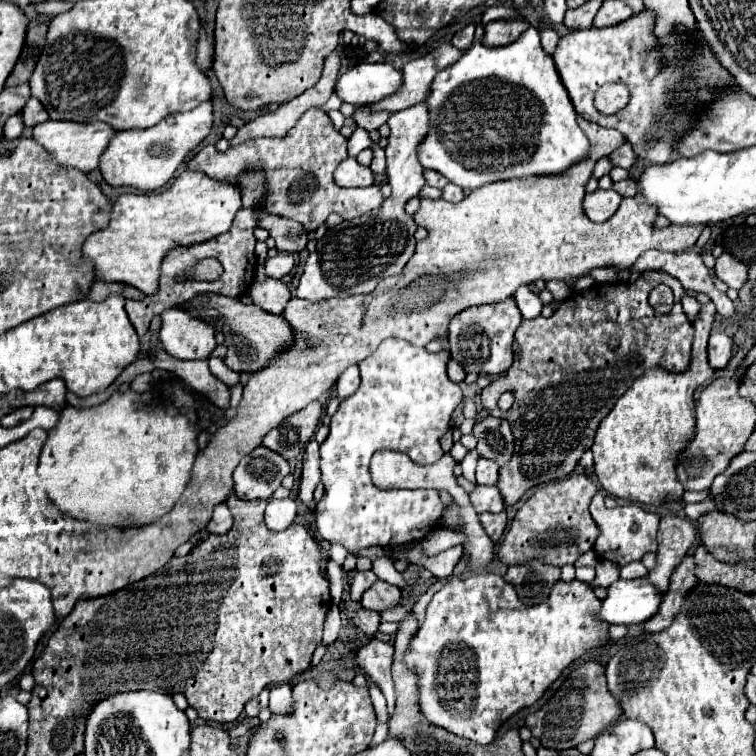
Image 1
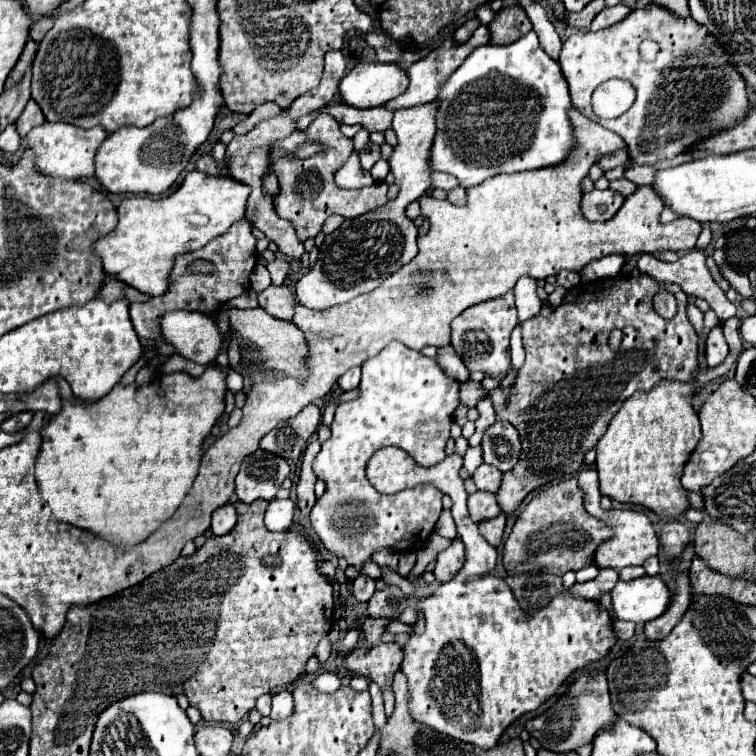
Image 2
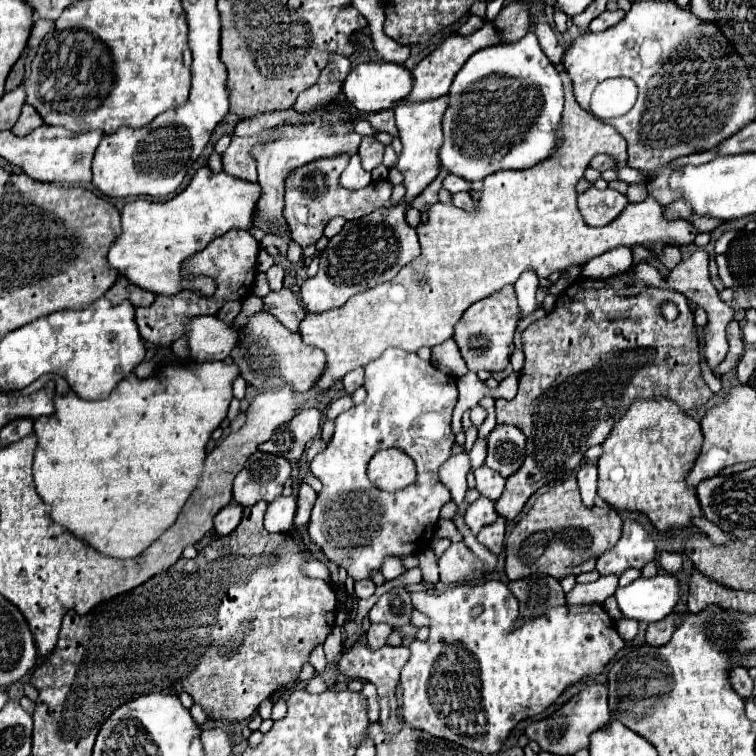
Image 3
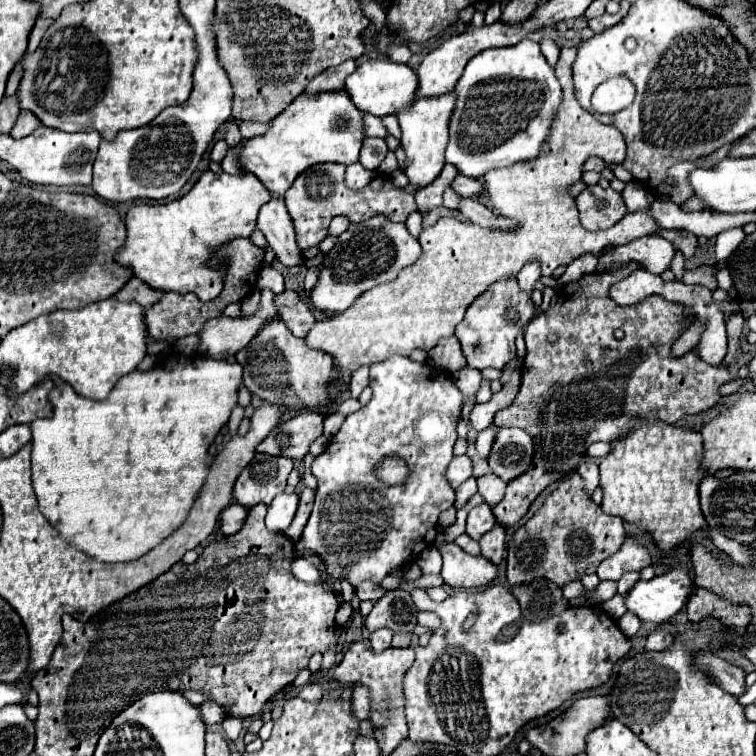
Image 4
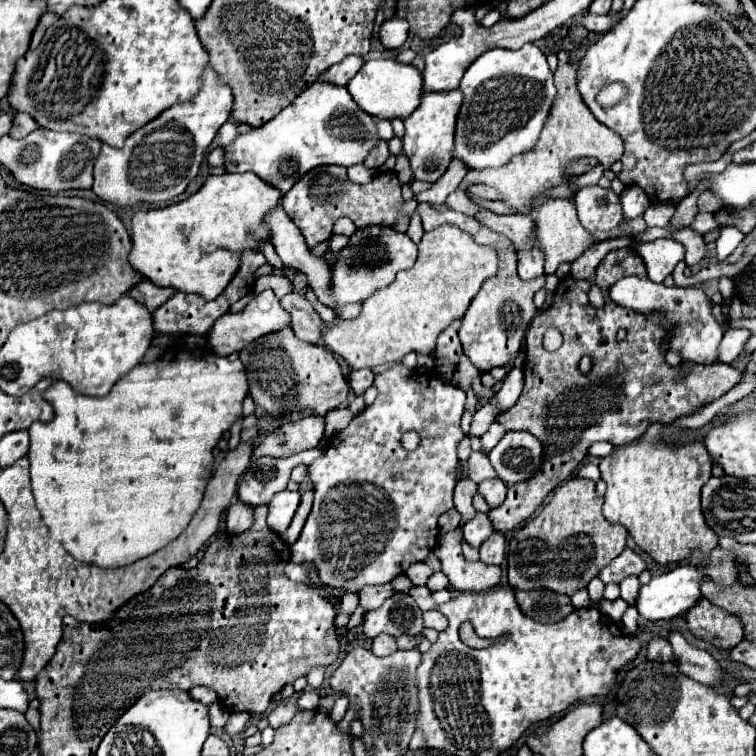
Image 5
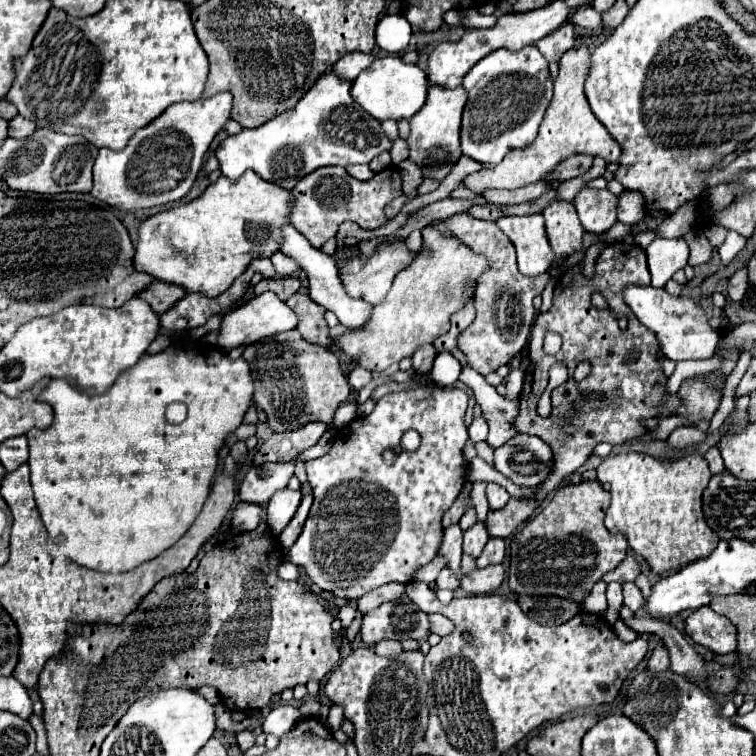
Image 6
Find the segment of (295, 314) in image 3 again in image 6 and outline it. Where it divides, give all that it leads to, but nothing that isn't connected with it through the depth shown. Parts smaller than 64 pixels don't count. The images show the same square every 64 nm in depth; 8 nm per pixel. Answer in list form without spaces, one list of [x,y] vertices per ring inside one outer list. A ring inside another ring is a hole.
[[[296,292],[294,296],[288,298],[286,302],[296,314],[298,314],[298,332],[312,344],[320,344],[320,346],[334,346],[332,338],[330,338],[330,328],[324,320],[326,310],[316,304],[314,300],[310,300],[308,294],[300,294]]]

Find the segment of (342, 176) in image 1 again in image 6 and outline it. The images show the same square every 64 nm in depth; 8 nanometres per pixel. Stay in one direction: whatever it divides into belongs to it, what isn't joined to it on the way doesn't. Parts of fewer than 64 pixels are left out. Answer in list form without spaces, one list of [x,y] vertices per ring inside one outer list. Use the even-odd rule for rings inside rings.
[[[356,164],[356,166],[346,166],[346,172],[350,172],[350,176],[358,178],[358,180],[370,180],[374,176],[374,172],[368,168],[368,164]]]

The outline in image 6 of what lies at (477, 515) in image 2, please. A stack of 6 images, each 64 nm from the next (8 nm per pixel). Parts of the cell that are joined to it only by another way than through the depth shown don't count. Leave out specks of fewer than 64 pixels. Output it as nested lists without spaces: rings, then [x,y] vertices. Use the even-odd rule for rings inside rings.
[[[476,522],[470,530],[464,532],[464,554],[470,554],[472,558],[478,558],[482,554],[482,548],[486,546],[488,542],[488,532],[486,532],[486,526],[484,522]]]

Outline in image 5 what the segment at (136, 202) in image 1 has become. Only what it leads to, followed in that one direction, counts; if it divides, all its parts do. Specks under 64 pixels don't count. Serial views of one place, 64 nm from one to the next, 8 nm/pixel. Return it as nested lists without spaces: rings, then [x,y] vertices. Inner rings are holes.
[[[254,172],[208,176],[204,186],[186,198],[184,202],[156,208],[148,212],[136,212],[132,218],[132,252],[130,264],[158,286],[170,286],[180,292],[192,292],[206,300],[214,300],[224,292],[228,282],[240,268],[242,252],[258,250],[260,242],[270,240],[270,232],[264,226],[268,212],[278,208],[282,192],[260,180]]]

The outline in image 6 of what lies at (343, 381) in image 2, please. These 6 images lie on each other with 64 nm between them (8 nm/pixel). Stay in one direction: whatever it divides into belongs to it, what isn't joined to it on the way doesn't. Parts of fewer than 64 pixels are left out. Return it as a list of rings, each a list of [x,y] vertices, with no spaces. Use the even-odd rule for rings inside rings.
[[[358,366],[358,368],[348,376],[348,380],[350,380],[350,386],[352,386],[354,390],[360,390],[362,386],[366,386],[366,384],[372,380],[372,372],[366,370],[366,368],[362,368],[362,366]]]

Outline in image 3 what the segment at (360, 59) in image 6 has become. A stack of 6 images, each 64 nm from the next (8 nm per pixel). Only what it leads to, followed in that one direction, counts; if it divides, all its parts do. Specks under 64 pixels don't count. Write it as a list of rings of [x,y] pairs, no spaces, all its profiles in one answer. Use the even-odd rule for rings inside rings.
[[[334,56],[332,62],[322,70],[318,82],[298,96],[294,110],[312,112],[314,108],[320,108],[322,104],[326,104],[328,100],[338,96],[342,92],[342,84],[350,70],[352,70],[352,64],[348,58]]]

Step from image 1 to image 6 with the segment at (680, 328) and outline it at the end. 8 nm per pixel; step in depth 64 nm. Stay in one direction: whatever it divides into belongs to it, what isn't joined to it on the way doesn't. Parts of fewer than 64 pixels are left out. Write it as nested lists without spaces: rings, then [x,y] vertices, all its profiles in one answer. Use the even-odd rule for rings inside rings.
[[[610,242],[604,252],[600,252],[600,256],[594,262],[594,276],[588,278],[582,274],[580,264],[568,268],[556,282],[554,288],[554,302],[552,308],[544,314],[538,314],[532,332],[530,332],[530,342],[528,342],[528,354],[530,354],[530,366],[526,370],[526,378],[524,378],[524,388],[520,394],[520,414],[514,420],[514,426],[518,432],[524,434],[534,434],[540,436],[546,444],[552,446],[554,452],[554,472],[550,474],[550,478],[540,486],[544,494],[556,490],[564,478],[568,478],[572,472],[576,472],[594,452],[594,446],[600,442],[608,442],[608,444],[624,444],[626,440],[638,438],[644,434],[644,426],[642,420],[644,418],[666,418],[672,416],[674,410],[680,406],[680,398],[674,394],[670,398],[664,396],[664,386],[666,386],[666,376],[662,372],[662,364],[660,364],[660,350],[658,350],[658,340],[656,334],[650,332],[646,326],[642,326],[638,322],[638,318],[634,316],[634,312],[630,312],[630,306],[622,300],[622,288],[626,288],[626,284],[650,284],[650,272],[648,272],[648,264],[646,264],[646,254],[640,246],[636,244],[626,244],[626,242]],[[600,292],[604,296],[604,300],[608,302],[608,310],[598,310],[592,304],[592,294]],[[616,312],[622,312],[628,316],[628,326],[626,330],[622,330],[618,326],[616,320]],[[546,332],[558,332],[562,336],[562,348],[556,356],[550,356],[542,350],[542,342]],[[628,350],[636,350],[638,352],[638,360],[634,364],[624,364],[624,356],[628,354]],[[554,362],[566,362],[570,378],[568,382],[564,382],[562,386],[552,390],[552,414],[550,418],[540,418],[536,414],[536,406],[538,400],[542,396],[542,392],[548,388],[548,370]],[[580,362],[590,362],[590,374],[582,380],[576,382],[574,380],[574,370]],[[512,498],[502,510],[494,510],[488,514],[488,518],[484,522],[486,530],[490,532],[490,536],[508,538],[534,514],[534,510],[540,504],[542,504],[542,500],[538,500],[538,498],[530,498],[530,500]]]

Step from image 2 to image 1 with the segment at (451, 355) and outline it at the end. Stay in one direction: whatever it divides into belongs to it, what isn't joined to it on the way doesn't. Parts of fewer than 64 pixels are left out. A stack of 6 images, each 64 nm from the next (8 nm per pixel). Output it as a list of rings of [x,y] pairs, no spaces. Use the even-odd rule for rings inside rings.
[[[452,358],[448,360],[447,374],[449,378],[456,380],[456,382],[462,382],[466,376],[466,372],[462,368],[462,366],[460,366],[460,364],[458,364],[457,362],[454,362]]]

